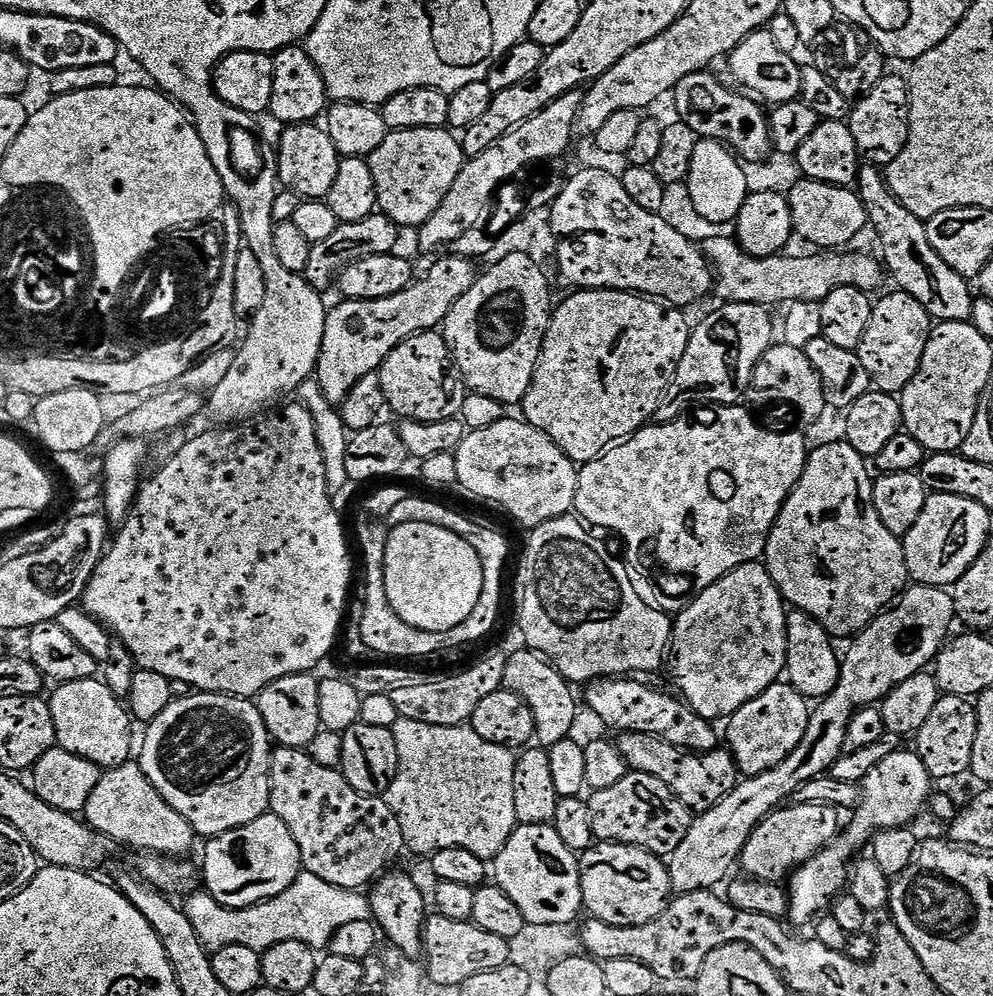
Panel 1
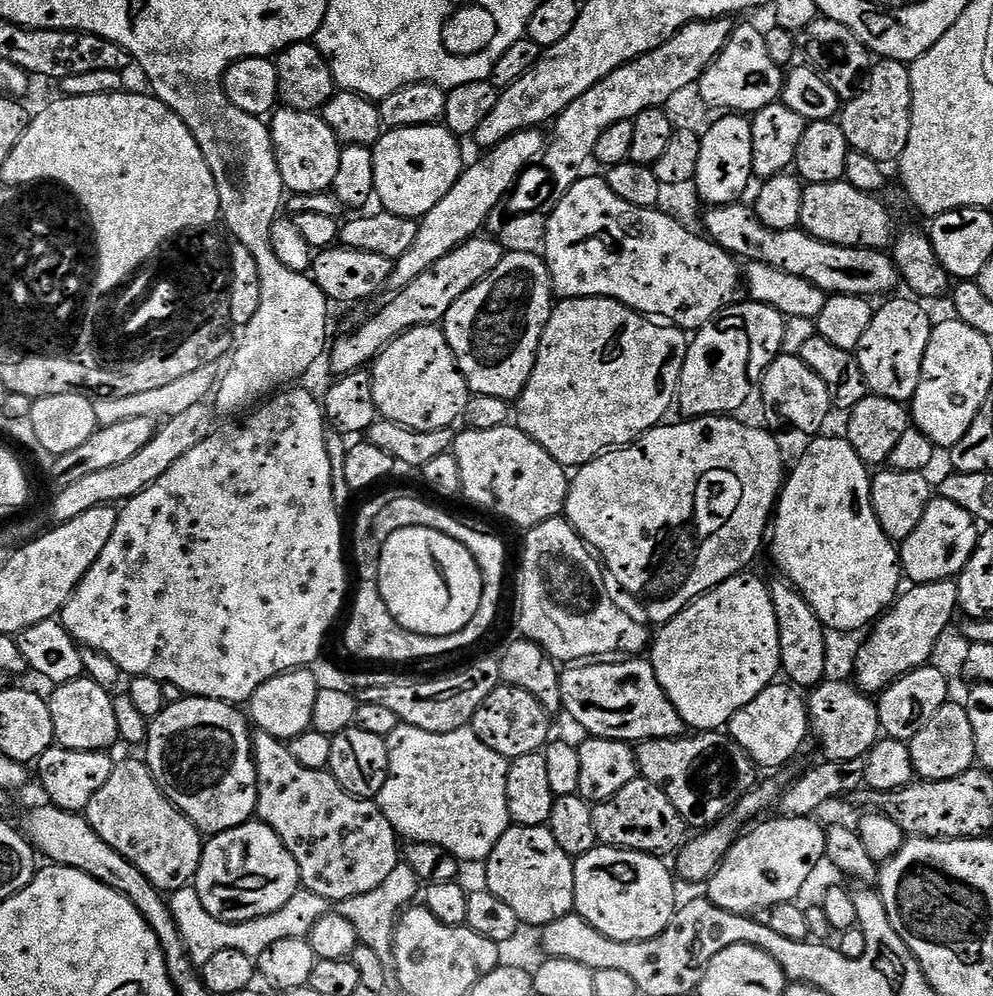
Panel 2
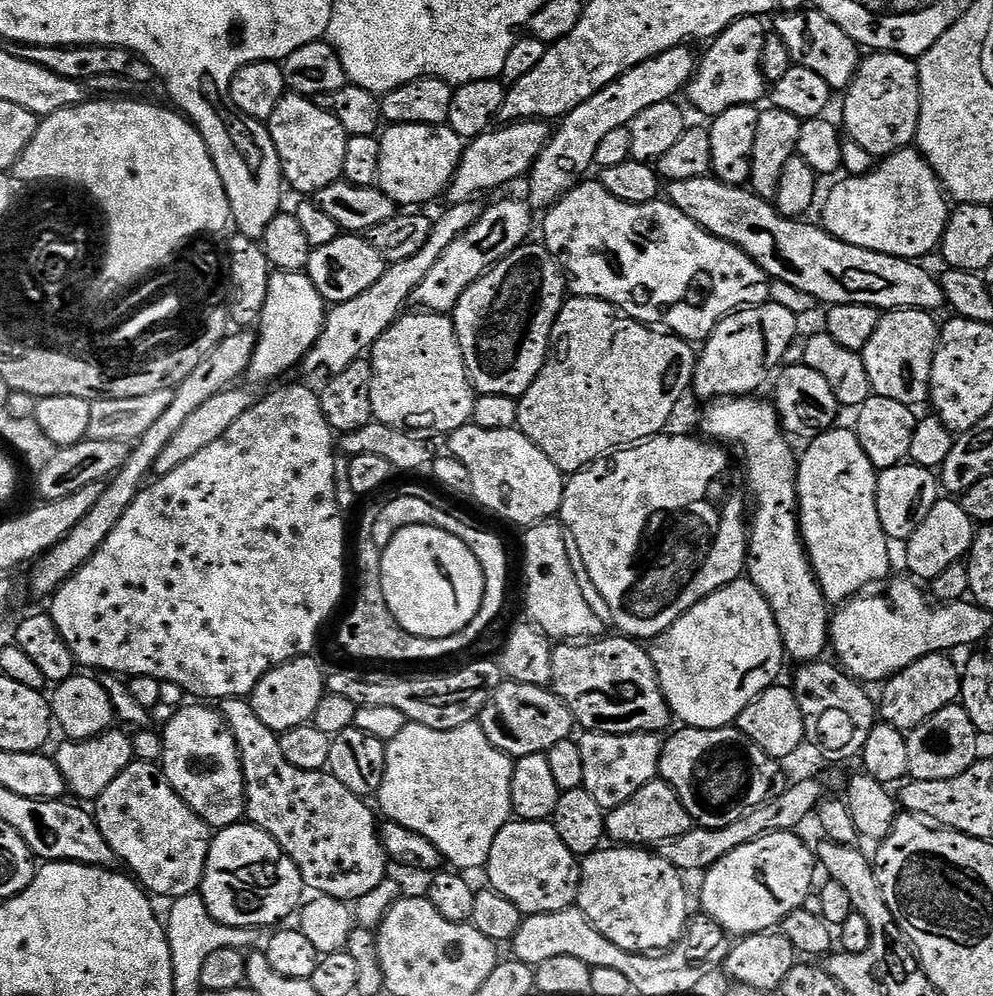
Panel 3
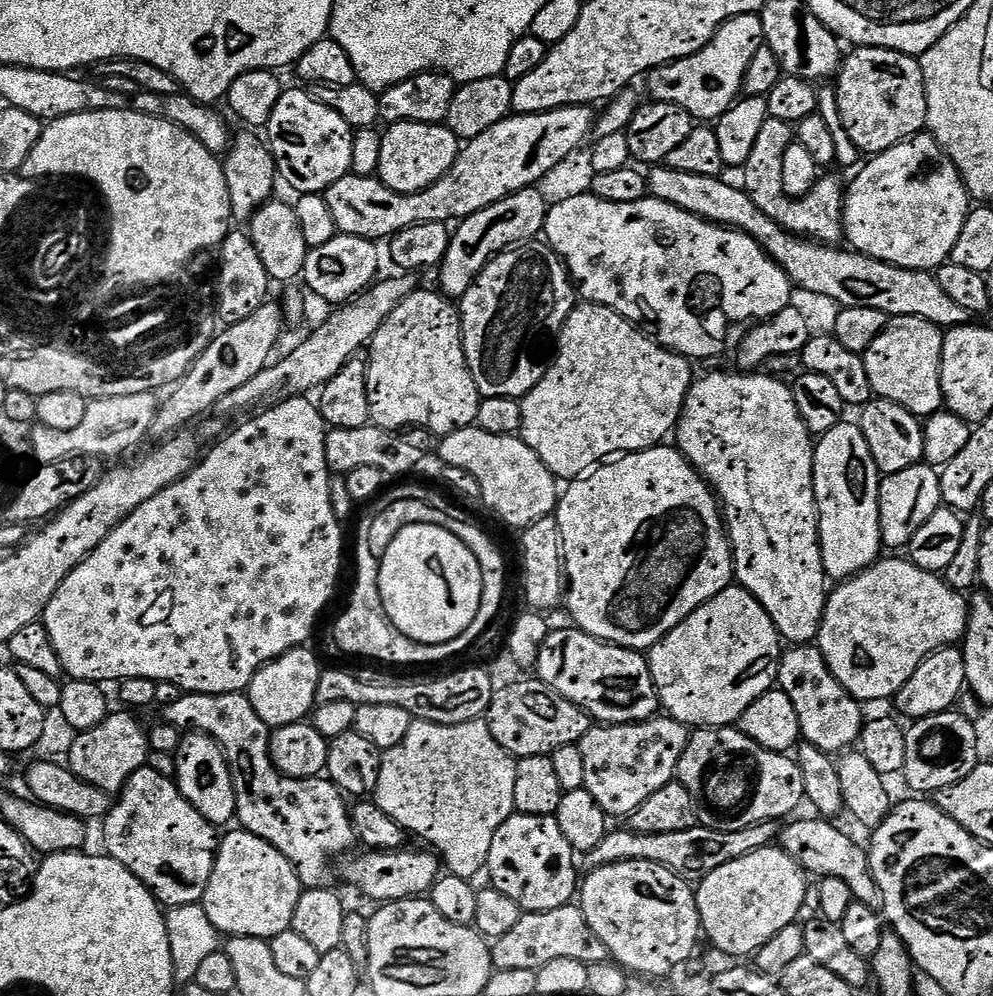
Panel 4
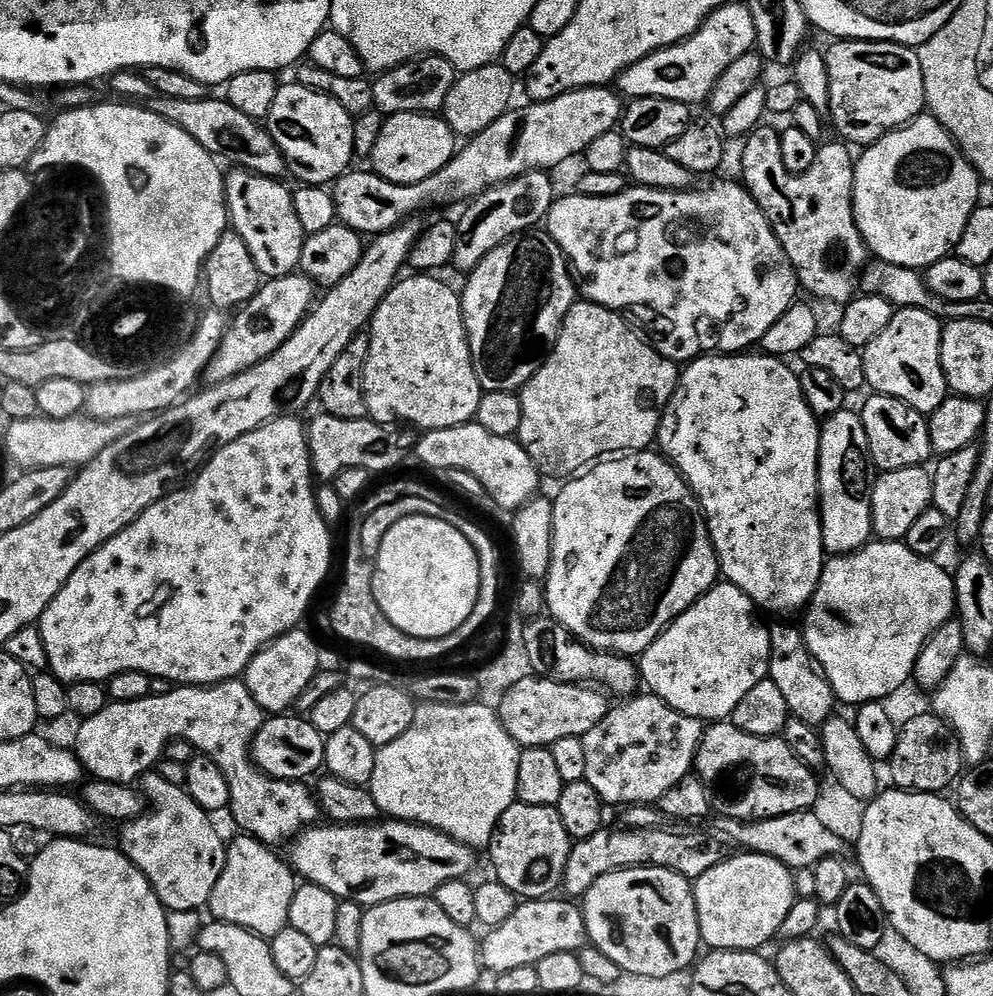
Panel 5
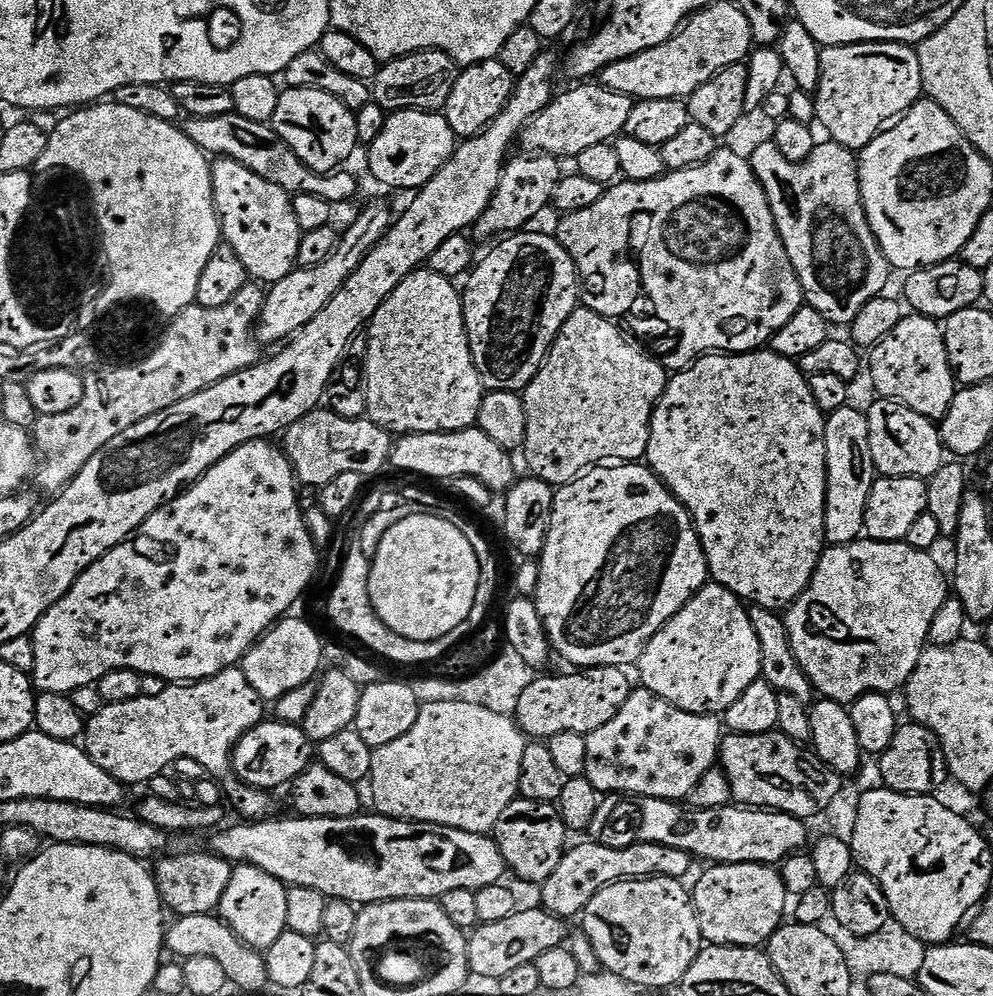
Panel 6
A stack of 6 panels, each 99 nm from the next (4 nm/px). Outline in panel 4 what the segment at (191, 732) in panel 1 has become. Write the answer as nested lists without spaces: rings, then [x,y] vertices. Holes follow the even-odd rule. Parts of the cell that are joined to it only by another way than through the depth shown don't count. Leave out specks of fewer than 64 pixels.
[[[196,730],[185,735],[174,753],[176,759],[176,785],[180,793],[214,826],[233,823],[236,820],[236,791],[228,769],[228,759],[219,744],[211,736]]]

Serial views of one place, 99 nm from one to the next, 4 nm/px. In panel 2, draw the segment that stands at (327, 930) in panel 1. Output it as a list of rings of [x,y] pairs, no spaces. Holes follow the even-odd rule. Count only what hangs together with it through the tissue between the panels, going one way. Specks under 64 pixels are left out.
[[[406,862],[394,866],[394,874],[378,886],[370,894],[358,894],[354,898],[346,898],[339,901],[338,911],[354,926],[356,935],[361,945],[371,945],[374,953],[378,954],[378,959],[382,966],[386,968],[386,980],[398,980],[398,970],[396,969],[396,955],[394,954],[394,942],[396,941],[396,921],[400,919],[402,913],[413,903],[412,900],[421,895],[422,882],[414,874],[414,870]],[[192,886],[171,893],[168,905],[174,914],[174,922],[178,922],[182,942],[186,942],[186,950],[198,966],[210,962],[211,956],[218,954],[218,950],[242,950],[242,954],[258,958],[266,954],[266,950],[274,946],[274,942],[282,942],[285,938],[307,938],[312,933],[314,922],[327,916],[330,911],[329,900],[307,890],[296,892],[294,898],[290,898],[290,902],[282,906],[282,910],[274,910],[274,914],[237,924],[214,918],[214,914],[210,914],[206,906],[202,906],[202,898],[198,898],[195,887]]]

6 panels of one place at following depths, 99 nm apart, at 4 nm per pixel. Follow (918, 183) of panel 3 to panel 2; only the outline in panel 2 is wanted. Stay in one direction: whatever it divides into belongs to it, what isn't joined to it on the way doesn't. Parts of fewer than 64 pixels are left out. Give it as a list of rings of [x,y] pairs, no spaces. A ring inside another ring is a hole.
[[[844,180],[829,184],[809,184],[802,198],[800,228],[827,244],[847,248],[887,249],[894,240],[892,216],[880,199],[879,195],[858,190]]]

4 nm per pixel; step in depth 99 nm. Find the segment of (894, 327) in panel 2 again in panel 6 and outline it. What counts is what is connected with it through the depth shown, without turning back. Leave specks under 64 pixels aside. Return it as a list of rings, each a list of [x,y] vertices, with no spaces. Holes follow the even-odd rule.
[[[908,314],[875,349],[876,388],[881,397],[898,400],[933,422],[944,419],[958,391],[956,373],[948,357],[944,329],[929,316]]]

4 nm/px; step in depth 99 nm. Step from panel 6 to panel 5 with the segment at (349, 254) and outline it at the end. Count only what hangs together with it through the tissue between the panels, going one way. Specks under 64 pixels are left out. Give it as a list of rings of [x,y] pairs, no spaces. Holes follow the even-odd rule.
[[[303,274],[281,276],[265,283],[262,288],[264,305],[261,306],[260,313],[249,324],[238,324],[225,333],[220,350],[208,367],[207,383],[212,386],[227,384],[243,372],[249,372],[262,361],[270,359],[308,319],[313,311],[314,301],[317,299],[316,292],[318,296],[317,285]]]

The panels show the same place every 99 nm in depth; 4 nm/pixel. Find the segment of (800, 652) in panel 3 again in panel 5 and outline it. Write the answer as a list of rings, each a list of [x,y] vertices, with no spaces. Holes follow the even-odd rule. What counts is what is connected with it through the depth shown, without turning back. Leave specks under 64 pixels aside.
[[[704,354],[687,369],[683,369],[676,393],[667,405],[664,418],[660,422],[659,447],[673,468],[683,476],[697,505],[708,521],[708,536],[716,548],[716,559],[720,561],[720,571],[727,583],[738,586],[750,597],[757,609],[777,612],[777,617],[788,618],[795,612],[803,613],[811,604],[820,579],[824,573],[826,553],[824,550],[824,522],[820,519],[820,433],[821,421],[806,402],[804,385],[799,375],[795,376],[786,365],[772,356],[752,356],[756,354]]]

